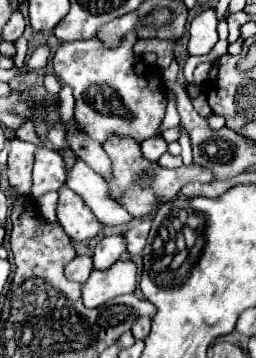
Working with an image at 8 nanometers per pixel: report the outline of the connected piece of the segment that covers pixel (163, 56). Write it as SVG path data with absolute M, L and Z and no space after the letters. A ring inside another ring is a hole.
M139 39L133 45L135 53L143 57L145 53L155 53L157 55L157 65L159 67L169 67L173 55L175 55L175 41L167 39Z

